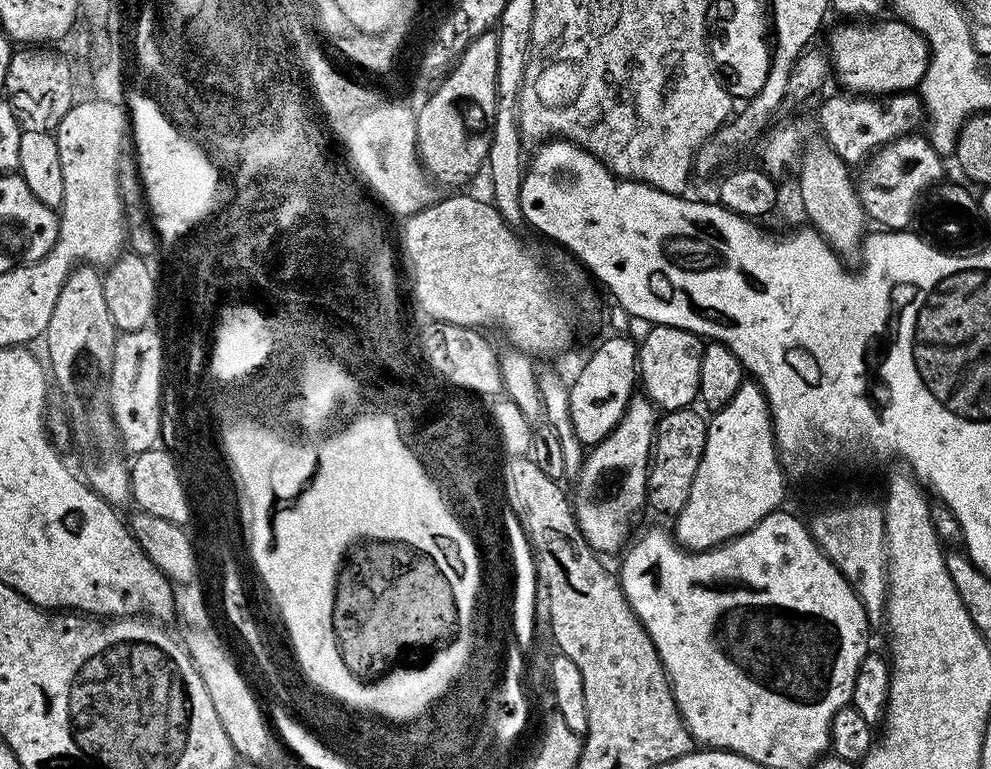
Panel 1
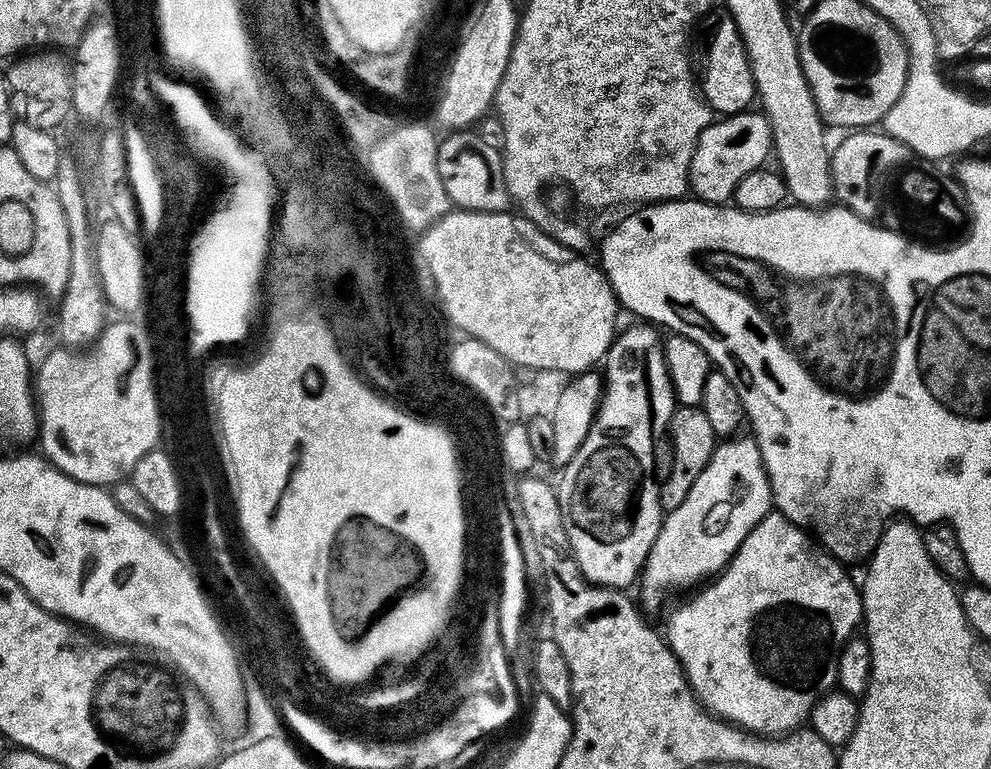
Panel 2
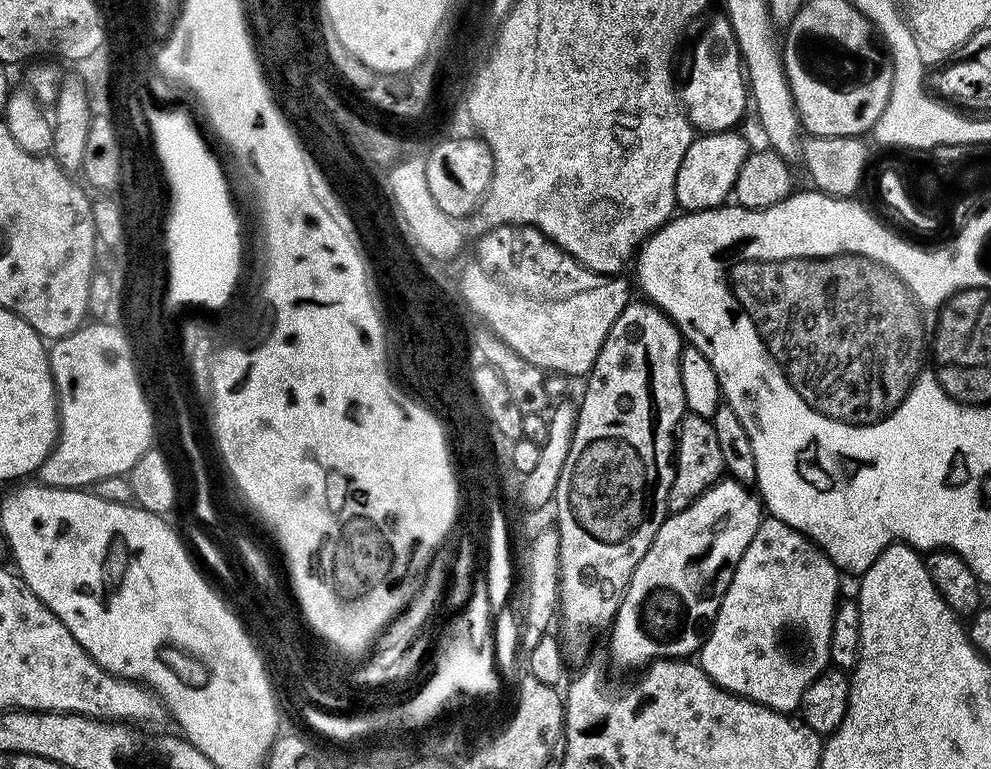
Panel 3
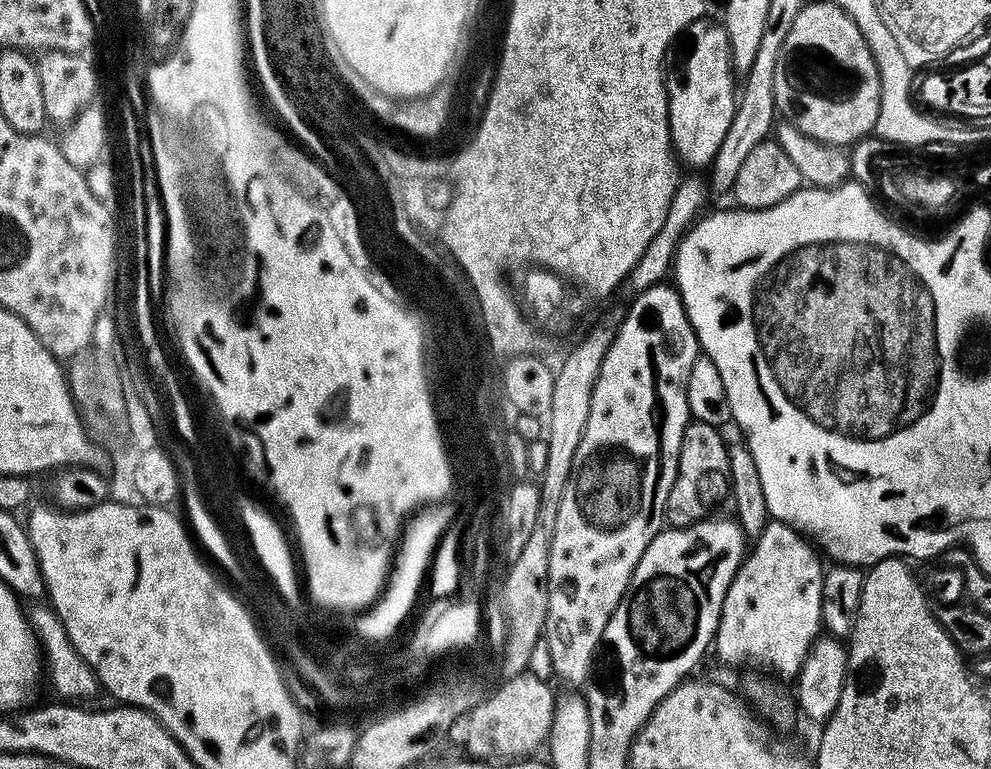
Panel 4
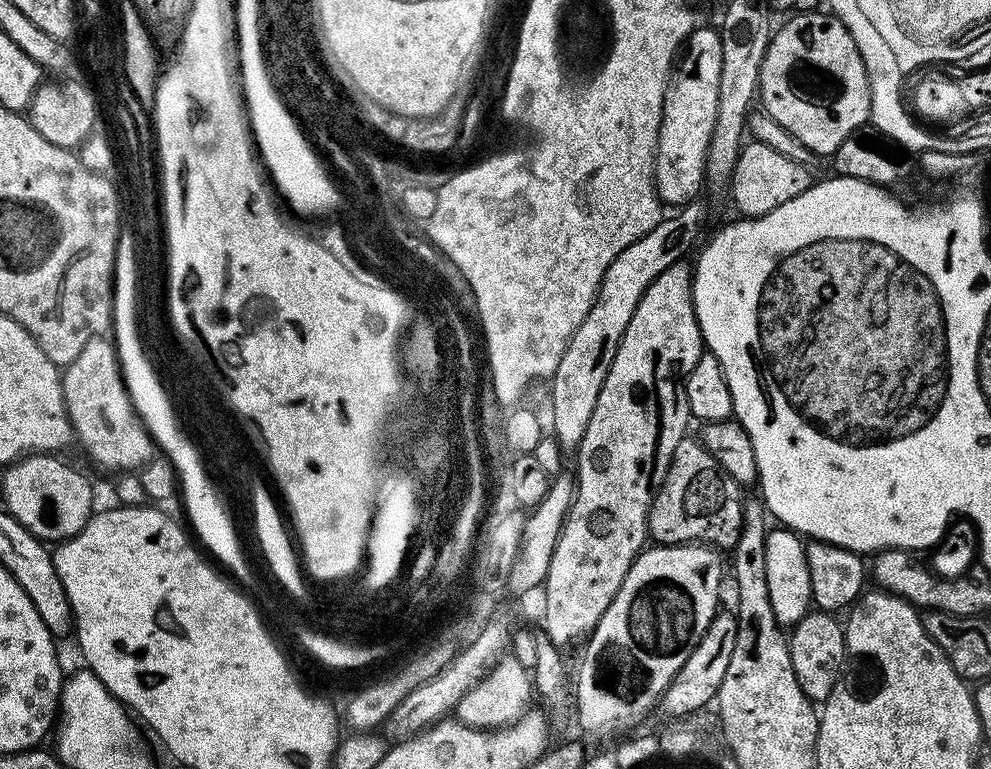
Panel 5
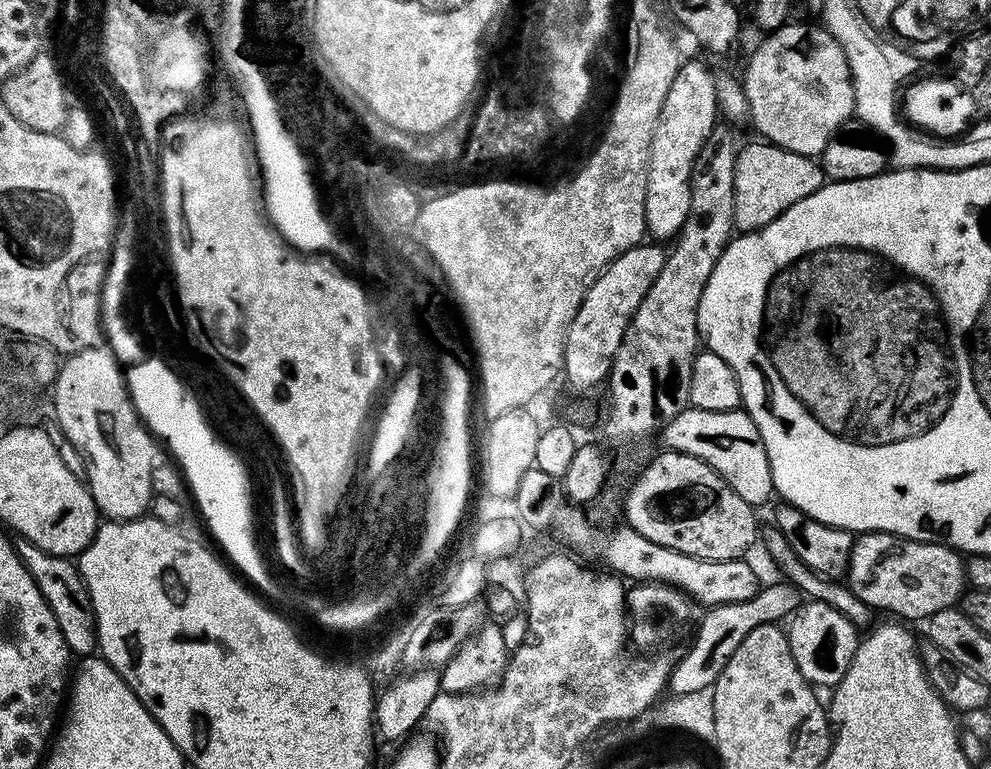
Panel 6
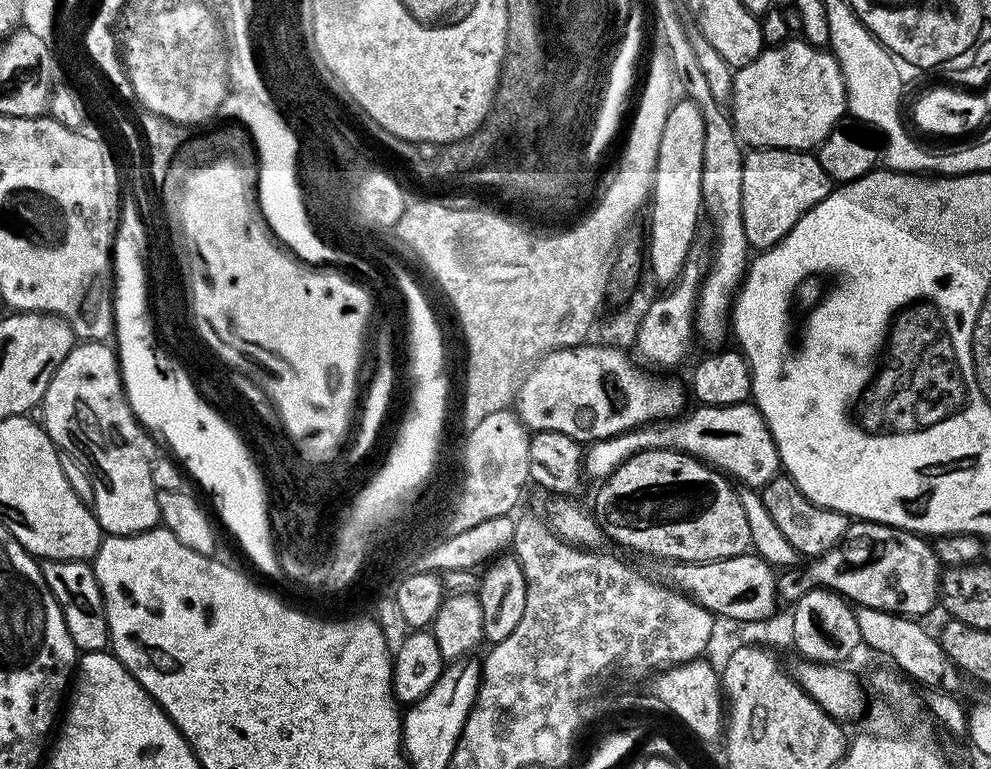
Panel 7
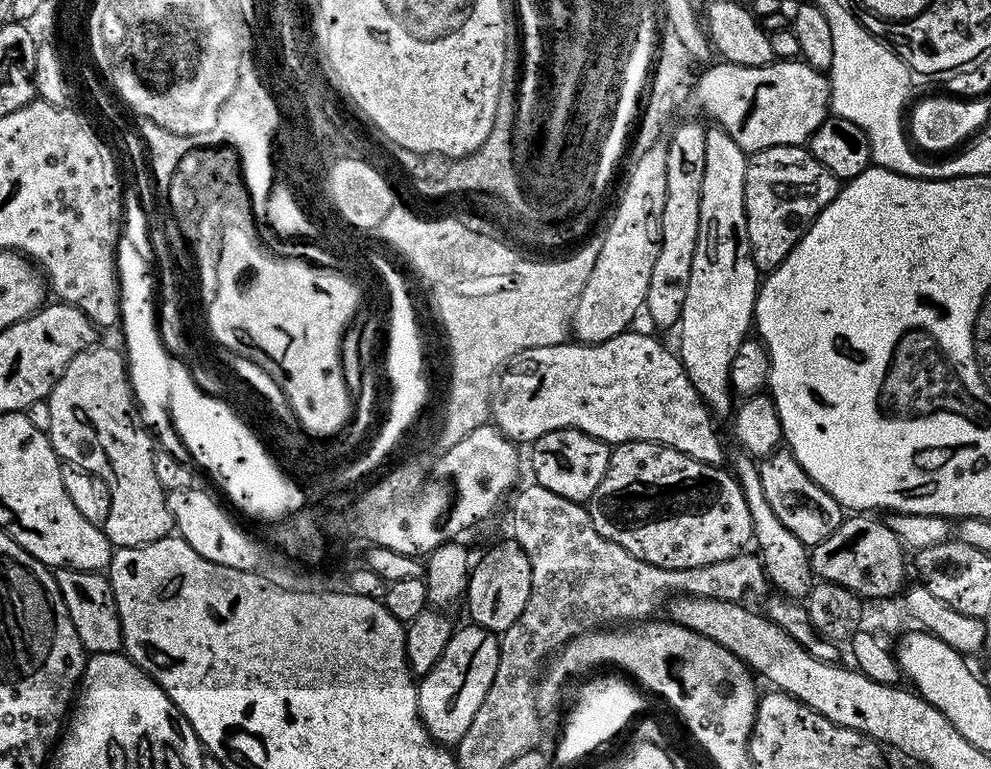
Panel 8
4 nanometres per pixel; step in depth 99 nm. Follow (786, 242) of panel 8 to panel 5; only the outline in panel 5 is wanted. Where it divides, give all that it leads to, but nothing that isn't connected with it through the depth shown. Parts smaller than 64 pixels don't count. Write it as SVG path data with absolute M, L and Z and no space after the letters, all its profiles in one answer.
M753 139L745 143L738 154L730 185L732 200L740 211L737 213L744 218L755 218L762 214L770 214L770 210L782 206L782 202L798 198L798 194L805 192L814 183L814 177L808 171L805 165L779 153L778 150L771 149L761 141Z

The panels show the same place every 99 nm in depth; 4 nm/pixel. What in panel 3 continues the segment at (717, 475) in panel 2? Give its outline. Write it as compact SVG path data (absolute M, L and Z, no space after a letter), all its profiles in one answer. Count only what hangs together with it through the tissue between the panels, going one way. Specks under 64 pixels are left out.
M731 478L717 480L690 506L671 513L662 522L642 562L638 562L616 618L610 625L613 658L624 668L640 670L654 660L678 660L699 653L702 637L718 614L720 600L730 586L736 563L742 554L746 554L746 546L750 546L761 519L759 495L747 483Z

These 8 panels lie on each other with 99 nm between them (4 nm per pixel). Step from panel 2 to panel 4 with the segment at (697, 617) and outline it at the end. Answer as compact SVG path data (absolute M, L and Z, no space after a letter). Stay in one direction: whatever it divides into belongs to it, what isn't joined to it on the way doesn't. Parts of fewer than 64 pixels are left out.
M781 520L767 523L754 540L754 546L756 549L745 555L724 599L714 652L720 655L724 664L753 664L756 668L769 668L780 676L794 678L799 674L810 646L822 632L822 582L826 568L820 565L821 553L795 528Z

